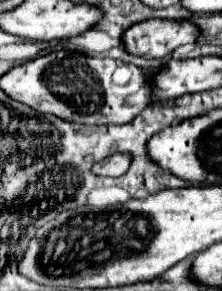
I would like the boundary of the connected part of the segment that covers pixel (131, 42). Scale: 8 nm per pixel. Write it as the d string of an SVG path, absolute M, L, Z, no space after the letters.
M151 18L127 28L121 36L125 52L141 58L165 58L183 44L195 44L199 30L191 22Z

